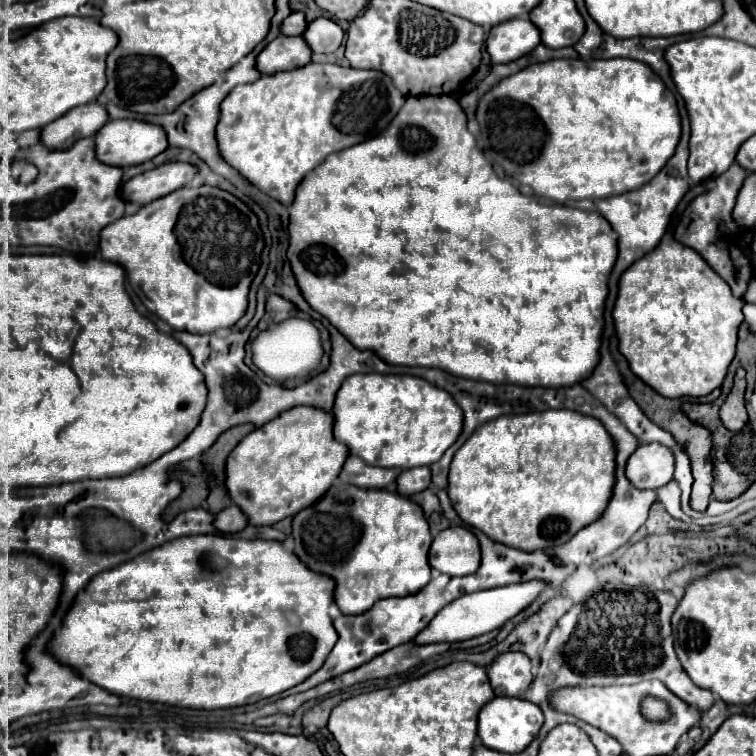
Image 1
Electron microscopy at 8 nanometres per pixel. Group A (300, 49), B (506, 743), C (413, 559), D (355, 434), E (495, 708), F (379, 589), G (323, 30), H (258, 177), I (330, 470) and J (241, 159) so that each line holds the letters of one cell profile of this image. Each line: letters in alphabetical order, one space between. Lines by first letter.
A
B E
C F
D
G
H J
I

